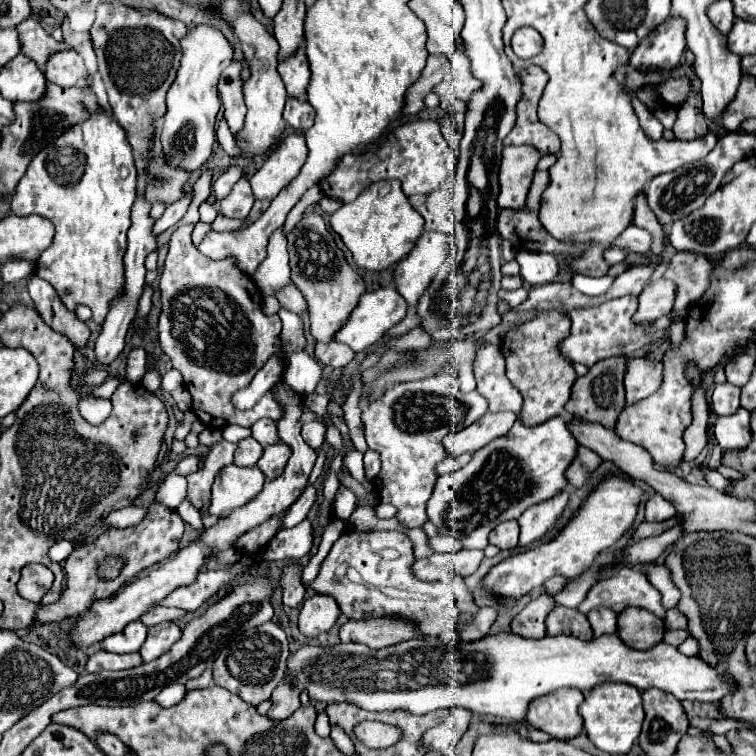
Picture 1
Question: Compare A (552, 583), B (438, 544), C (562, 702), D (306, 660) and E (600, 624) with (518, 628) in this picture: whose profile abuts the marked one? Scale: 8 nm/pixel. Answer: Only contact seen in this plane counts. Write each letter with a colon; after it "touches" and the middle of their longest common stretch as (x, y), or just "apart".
A: touches (546, 594)
B: apart
C: apart
D: touches (526, 637)
E: apart

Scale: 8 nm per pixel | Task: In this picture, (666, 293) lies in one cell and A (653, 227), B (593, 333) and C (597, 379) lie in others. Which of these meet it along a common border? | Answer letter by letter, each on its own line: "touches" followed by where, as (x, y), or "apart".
A: apart
B: touches (635, 312)
C: apart

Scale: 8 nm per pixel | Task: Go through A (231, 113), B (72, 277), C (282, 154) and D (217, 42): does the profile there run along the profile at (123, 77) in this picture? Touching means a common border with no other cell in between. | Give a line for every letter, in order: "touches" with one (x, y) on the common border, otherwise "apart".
A: apart
B: touches (128, 140)
C: apart
D: touches (175, 74)

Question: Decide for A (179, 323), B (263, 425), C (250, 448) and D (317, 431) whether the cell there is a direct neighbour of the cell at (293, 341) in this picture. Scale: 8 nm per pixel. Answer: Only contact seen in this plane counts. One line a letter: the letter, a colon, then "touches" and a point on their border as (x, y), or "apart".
A: touches (280, 332)
B: apart
C: apart
D: apart

